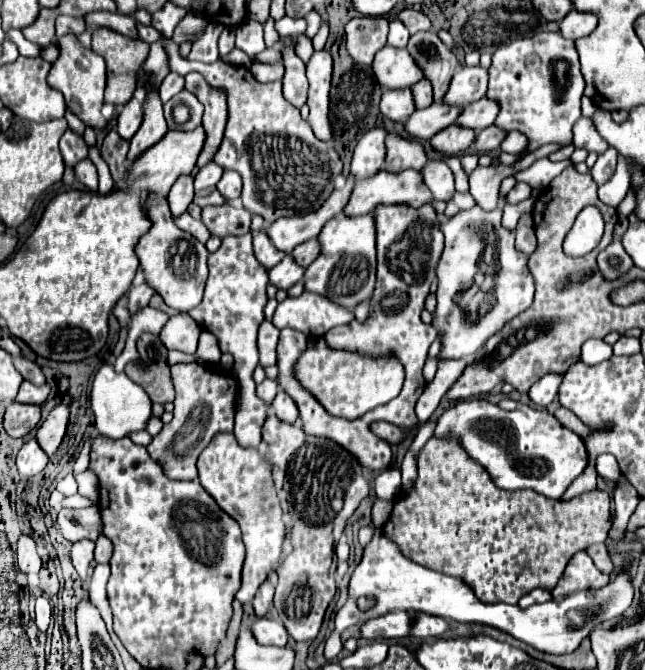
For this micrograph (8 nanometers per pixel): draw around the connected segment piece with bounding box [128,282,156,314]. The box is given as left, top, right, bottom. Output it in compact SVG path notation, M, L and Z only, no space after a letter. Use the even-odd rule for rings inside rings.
M146 282L140 284L140 286L130 288L130 292L128 292L128 296L130 296L130 312L134 314L134 312L138 312L140 308L148 306L148 302L150 302L150 298L152 298L154 294L156 294L156 290L154 290L152 286L148 286Z

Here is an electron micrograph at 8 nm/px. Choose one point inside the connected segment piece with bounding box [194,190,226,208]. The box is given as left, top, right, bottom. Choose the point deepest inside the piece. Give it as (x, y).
(215, 199)

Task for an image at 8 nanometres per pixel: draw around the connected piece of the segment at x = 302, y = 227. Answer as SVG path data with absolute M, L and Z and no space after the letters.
M350 174L346 178L344 188L334 190L330 194L330 198L314 214L294 216L294 218L280 218L274 224L266 226L264 232L268 234L268 238L272 240L272 244L278 250L290 254L298 244L316 238L330 218L344 212L344 206L348 202L350 194L352 194L352 188L354 188L354 176Z

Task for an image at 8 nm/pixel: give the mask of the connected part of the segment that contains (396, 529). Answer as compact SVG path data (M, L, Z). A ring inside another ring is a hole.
M432 436L426 446L420 450L420 458L418 458L418 480L414 484L414 488L410 490L410 494L402 496L396 500L394 504L394 512L390 516L390 520L384 524L384 534L394 540L402 554L408 556L410 560L430 568L430 570L436 570L436 572L442 572L446 576L456 576L460 578L462 582L466 582L468 586L472 586L474 594L486 602L486 604L498 604L500 602L506 602L508 604L518 604L518 600L528 594L528 590L534 590L534 588L544 588L544 590L552 590L556 586L556 582L560 580L568 560L580 552L580 550L586 550L590 544L596 544L596 542L604 542L608 538L608 532L612 528L612 510L610 510L610 496L602 490L594 490L594 492L586 492L586 494L580 494L572 500L550 500L542 494L536 494L534 490L516 490L516 492L508 492L508 490L500 490L490 474L480 466L476 464L474 460L468 458L468 454L462 450L462 446L458 446L458 442L446 442L446 440L440 440L436 436Z

